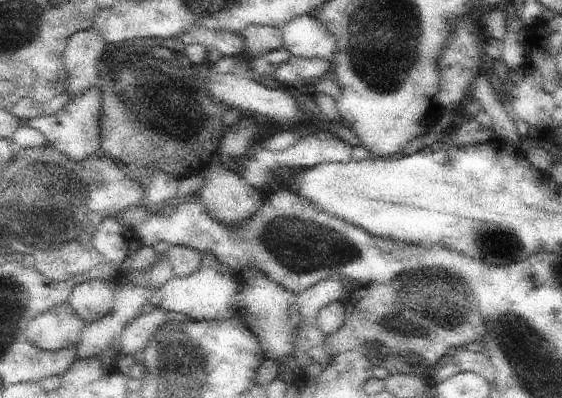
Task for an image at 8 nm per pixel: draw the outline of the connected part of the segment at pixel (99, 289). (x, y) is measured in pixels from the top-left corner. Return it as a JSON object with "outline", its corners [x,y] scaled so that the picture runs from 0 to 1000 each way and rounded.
{"outline":[[[165,698],[133,721],[123,759],[133,786],[160,814],[183,802],[201,776],[205,754],[203,716]]]}

